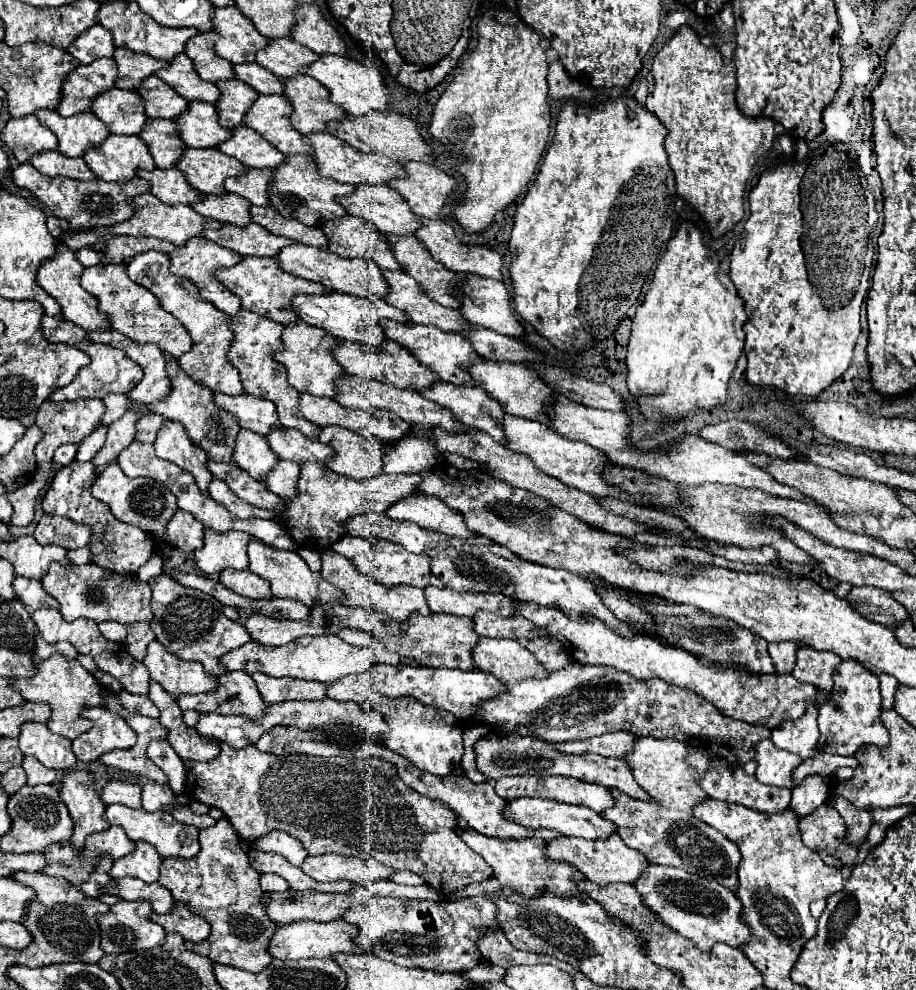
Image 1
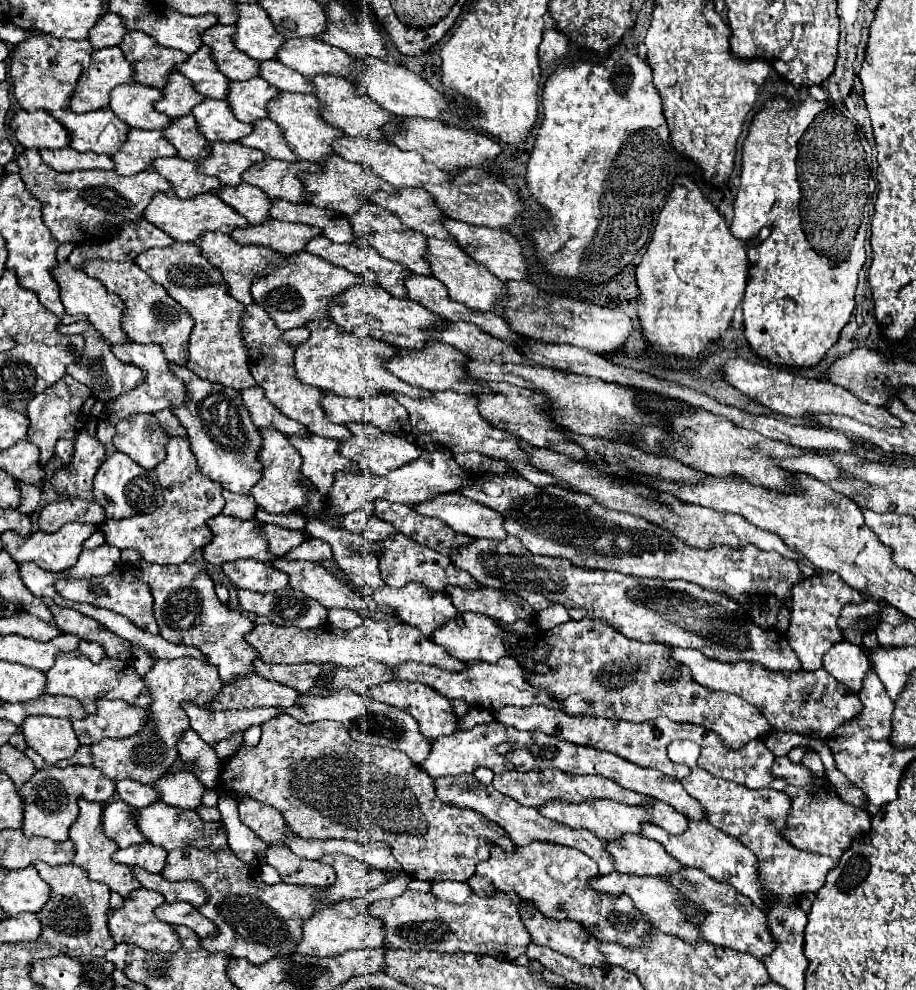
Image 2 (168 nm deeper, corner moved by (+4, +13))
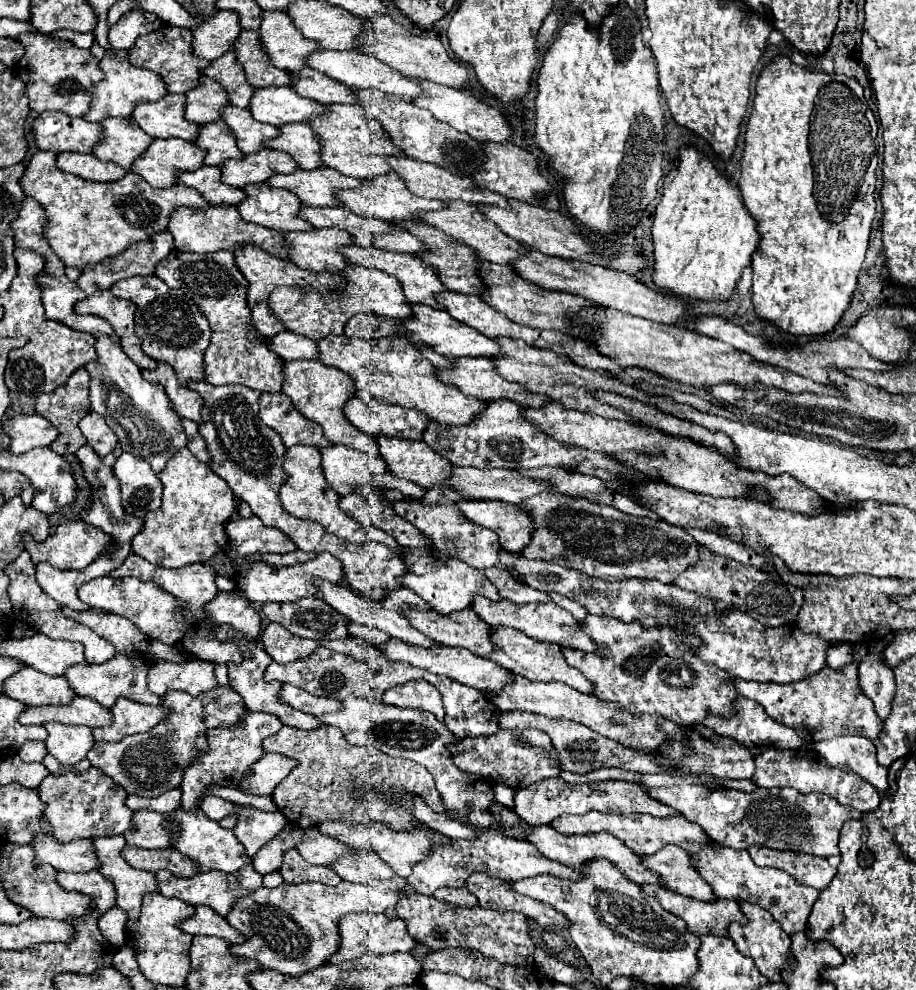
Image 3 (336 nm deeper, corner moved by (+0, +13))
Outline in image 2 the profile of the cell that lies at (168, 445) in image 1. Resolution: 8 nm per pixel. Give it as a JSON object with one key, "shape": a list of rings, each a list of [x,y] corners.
{"shape":[[[172,436],[172,440],[166,444],[166,460],[162,460],[154,472],[164,490],[164,506],[156,508],[152,514],[108,520],[104,526],[106,542],[120,550],[132,548],[142,556],[142,560],[152,564],[182,564],[192,556],[194,550],[212,542],[208,520],[220,514],[224,508],[222,488],[198,470],[188,440],[178,436]]]}

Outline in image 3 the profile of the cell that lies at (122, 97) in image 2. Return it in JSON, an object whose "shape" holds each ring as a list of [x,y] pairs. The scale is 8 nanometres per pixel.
{"shape":[[[166,94],[156,102],[138,102],[132,120],[152,138],[196,140],[200,128],[184,118],[184,94]]]}

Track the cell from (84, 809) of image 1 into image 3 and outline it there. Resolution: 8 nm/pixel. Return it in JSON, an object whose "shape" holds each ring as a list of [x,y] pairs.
{"shape":[[[124,836],[94,838],[94,852],[100,862],[100,874],[116,886],[116,906],[128,912],[130,920],[140,916],[142,896],[148,892],[158,892],[152,872],[136,870],[124,862],[120,856],[124,848]]]}

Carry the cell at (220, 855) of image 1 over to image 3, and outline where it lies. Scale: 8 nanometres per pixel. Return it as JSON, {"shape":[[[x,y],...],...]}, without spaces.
{"shape":[[[396,876],[388,882],[378,884],[352,884],[352,882],[340,882],[338,886],[326,886],[320,882],[302,882],[302,884],[280,884],[278,888],[258,888],[256,892],[250,892],[248,896],[242,896],[236,900],[232,910],[226,916],[226,922],[236,928],[240,934],[246,936],[246,942],[238,946],[230,946],[230,950],[244,958],[258,960],[264,968],[276,970],[282,974],[304,974],[320,964],[326,962],[328,956],[332,956],[338,948],[338,920],[354,910],[364,910],[358,906],[376,906],[376,912],[384,912],[388,906],[394,906],[404,896],[412,896],[416,890],[408,884],[406,878]]]}

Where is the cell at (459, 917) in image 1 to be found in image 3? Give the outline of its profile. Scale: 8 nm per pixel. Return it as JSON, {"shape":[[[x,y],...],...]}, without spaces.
{"shape":[[[416,894],[410,896],[410,936],[430,950],[470,948],[502,964],[516,964],[522,968],[534,964],[534,942],[528,934],[528,916],[522,912],[500,912],[482,906],[458,908],[438,902],[432,896]]]}

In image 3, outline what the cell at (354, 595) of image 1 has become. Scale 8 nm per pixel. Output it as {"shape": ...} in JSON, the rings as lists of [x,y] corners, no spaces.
{"shape":[[[402,608],[400,612],[410,622],[412,628],[416,628],[418,632],[422,632],[424,636],[428,636],[430,640],[434,640],[442,646],[460,646],[460,648],[466,648],[478,656],[488,656],[492,652],[490,634],[494,628],[484,624],[484,620],[480,620],[480,616],[476,616],[476,612],[472,608],[464,608],[458,612],[450,612],[450,614],[440,614],[434,608],[428,608],[428,610]]]}

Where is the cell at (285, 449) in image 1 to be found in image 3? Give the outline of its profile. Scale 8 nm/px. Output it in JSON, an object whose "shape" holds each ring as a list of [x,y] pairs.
{"shape":[[[334,444],[328,448],[320,448],[322,454],[322,470],[326,476],[326,482],[338,496],[346,496],[354,490],[354,486],[368,484],[368,486],[378,486],[382,490],[396,488],[404,494],[410,494],[412,498],[424,496],[424,490],[418,484],[410,482],[410,490],[406,480],[396,480],[396,476],[384,474],[382,478],[372,478],[368,474],[368,458],[366,454],[348,448],[344,444]]]}

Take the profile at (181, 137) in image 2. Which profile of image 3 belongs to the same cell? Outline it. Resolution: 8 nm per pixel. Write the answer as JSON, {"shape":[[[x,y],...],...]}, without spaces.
{"shape":[[[210,122],[198,130],[194,144],[206,150],[204,164],[220,166],[228,158],[242,158],[242,152],[236,150],[236,138],[224,122]]]}

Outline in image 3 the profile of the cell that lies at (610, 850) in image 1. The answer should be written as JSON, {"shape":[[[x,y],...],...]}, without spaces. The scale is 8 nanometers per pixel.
{"shape":[[[666,844],[662,850],[650,856],[642,856],[644,868],[660,876],[664,888],[678,892],[682,896],[692,896],[698,900],[716,900],[708,882],[690,864],[690,854],[674,844]]]}

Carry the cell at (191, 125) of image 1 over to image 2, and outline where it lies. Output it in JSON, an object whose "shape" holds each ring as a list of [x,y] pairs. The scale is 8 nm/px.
{"shape":[[[206,98],[192,110],[192,114],[208,142],[238,142],[252,132],[252,124],[240,122],[232,116],[232,108],[228,108],[226,100]]]}

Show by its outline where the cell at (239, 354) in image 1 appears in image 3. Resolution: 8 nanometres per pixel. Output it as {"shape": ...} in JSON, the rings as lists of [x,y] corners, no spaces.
{"shape":[[[286,360],[284,362],[284,382],[282,382],[282,390],[294,404],[294,408],[306,416],[308,420],[316,422],[322,426],[324,436],[328,440],[332,440],[334,444],[344,444],[350,448],[356,448],[368,456],[380,456],[378,452],[378,444],[376,438],[360,432],[358,428],[354,428],[352,424],[348,424],[348,420],[342,414],[342,406],[346,400],[352,398],[352,380],[348,380],[348,376],[344,376],[344,372],[336,370],[336,368],[328,368],[324,364],[320,364],[318,360]]]}

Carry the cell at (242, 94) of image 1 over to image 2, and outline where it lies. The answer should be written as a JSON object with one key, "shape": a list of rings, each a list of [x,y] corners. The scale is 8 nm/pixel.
{"shape":[[[256,76],[246,82],[232,82],[228,102],[240,122],[256,122],[268,116],[268,102],[272,102],[278,92],[278,88],[270,86],[264,78]]]}

